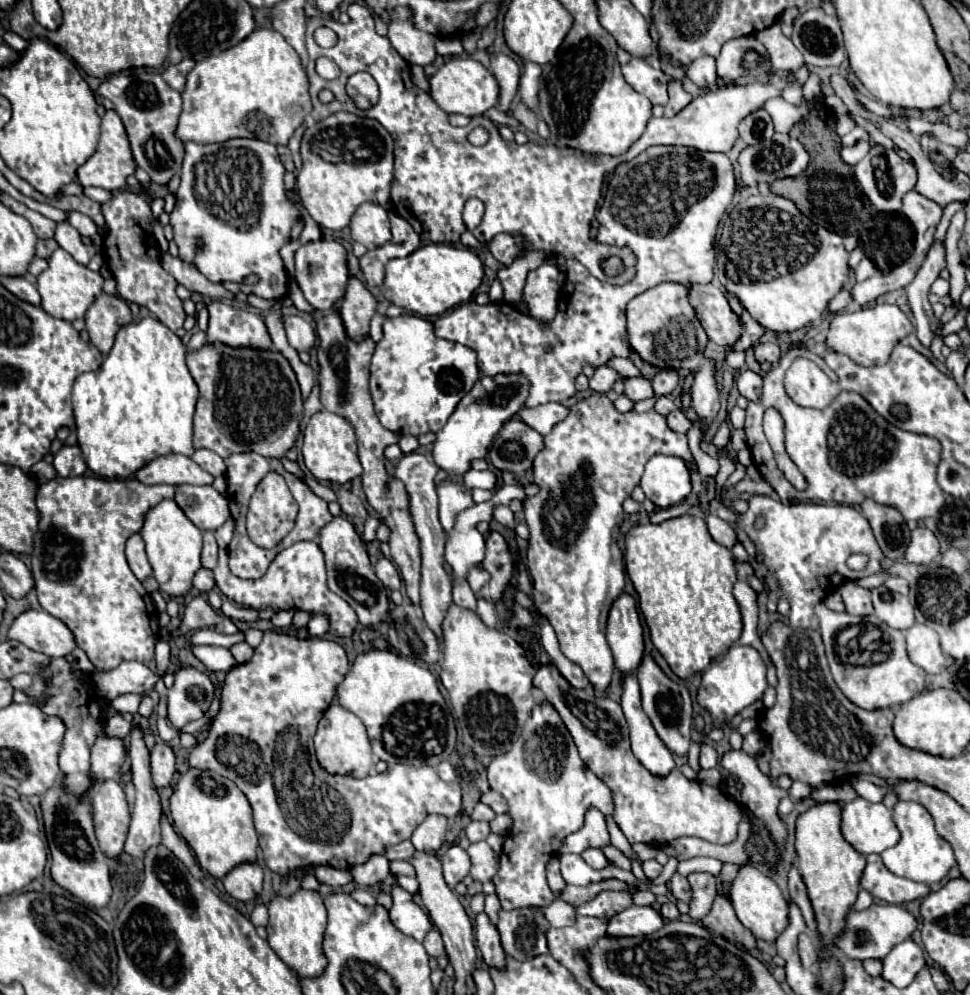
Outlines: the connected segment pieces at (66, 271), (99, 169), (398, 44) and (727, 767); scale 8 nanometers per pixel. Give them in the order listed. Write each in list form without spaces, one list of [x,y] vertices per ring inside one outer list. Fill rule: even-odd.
[[[57,248],[53,252],[53,256],[49,258],[49,268],[39,274],[37,288],[39,288],[39,294],[41,294],[41,308],[47,314],[51,314],[53,318],[73,322],[77,318],[83,318],[87,308],[95,302],[95,298],[101,296],[103,278],[101,278],[99,272],[93,272],[87,266],[75,262],[73,256],[69,252],[65,252],[63,248]]]
[[[107,110],[107,114],[101,120],[101,138],[99,138],[97,152],[77,170],[77,178],[83,186],[99,186],[99,188],[115,192],[115,190],[127,188],[127,178],[135,174],[135,170],[137,170],[137,164],[133,160],[123,122],[115,110]]]
[[[405,8],[391,10],[391,24],[389,24],[389,40],[393,48],[409,62],[417,66],[427,66],[435,62],[435,36],[425,34],[413,26],[411,14]]]
[[[729,750],[729,752],[725,752],[723,758],[721,758],[721,768],[723,768],[727,774],[735,776],[735,778],[743,784],[743,788],[741,788],[741,804],[743,804],[755,818],[759,818],[759,820],[765,824],[765,828],[769,830],[771,838],[773,838],[779,846],[783,846],[785,836],[787,836],[787,828],[785,828],[785,824],[781,822],[781,818],[777,816],[777,806],[779,806],[779,800],[781,800],[783,796],[787,796],[787,790],[773,786],[771,780],[769,780],[769,776],[765,776],[765,774],[757,768],[755,758],[751,758],[749,754],[745,754],[745,752],[741,752],[741,750]]]

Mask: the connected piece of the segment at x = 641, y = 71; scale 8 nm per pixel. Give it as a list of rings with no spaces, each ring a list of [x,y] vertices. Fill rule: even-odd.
[[[633,58],[627,66],[621,68],[627,84],[645,94],[653,104],[665,106],[667,104],[667,76],[661,68],[653,68],[643,58]]]

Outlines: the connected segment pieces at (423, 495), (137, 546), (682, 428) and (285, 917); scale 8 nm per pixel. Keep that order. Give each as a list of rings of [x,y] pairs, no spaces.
[[[419,452],[405,454],[399,460],[399,466],[395,468],[395,476],[405,482],[409,500],[411,500],[411,516],[413,524],[421,542],[421,558],[423,558],[423,568],[421,568],[421,610],[425,616],[427,626],[433,630],[437,640],[441,642],[443,632],[441,632],[441,622],[445,614],[449,612],[453,600],[451,600],[451,576],[443,570],[443,556],[445,556],[445,532],[439,522],[439,510],[437,510],[437,492],[435,492],[435,474],[439,472],[437,464]]]
[[[133,534],[129,540],[127,540],[127,560],[129,560],[129,566],[133,570],[133,574],[143,582],[145,578],[151,576],[151,564],[147,560],[147,554],[145,554],[145,542],[141,538],[141,534]]]
[[[671,412],[667,416],[667,426],[673,430],[673,432],[687,432],[691,422],[685,418],[683,412]]]
[[[297,890],[291,898],[275,896],[269,902],[269,924],[267,924],[267,942],[273,952],[299,976],[299,978],[317,978],[327,966],[321,942],[327,926],[327,910],[317,892]]]

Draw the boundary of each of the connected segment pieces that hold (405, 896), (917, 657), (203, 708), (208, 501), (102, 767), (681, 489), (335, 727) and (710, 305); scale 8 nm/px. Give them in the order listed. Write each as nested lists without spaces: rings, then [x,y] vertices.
[[[393,876],[395,884],[391,890],[391,898],[393,898],[393,908],[389,910],[391,922],[407,936],[415,938],[417,942],[423,942],[425,934],[433,928],[429,916],[425,914],[425,910],[421,910],[415,902],[413,896],[403,890],[397,884],[397,876]]]
[[[913,624],[907,632],[907,652],[913,664],[921,666],[927,674],[939,674],[945,666],[945,654],[939,646],[937,632],[923,624]]]
[[[181,666],[175,672],[175,684],[169,690],[169,720],[175,728],[183,728],[191,720],[199,720],[209,710],[215,686],[207,674],[193,666]]]
[[[181,484],[175,488],[175,502],[199,530],[217,530],[229,518],[229,502],[213,486]]]
[[[99,736],[91,750],[91,770],[97,784],[105,780],[115,780],[127,760],[125,740],[115,736]]]
[[[655,454],[647,464],[639,482],[645,496],[659,508],[681,504],[691,492],[691,472],[677,456]]]
[[[331,704],[323,714],[317,734],[315,734],[315,750],[319,764],[329,774],[349,774],[353,778],[365,778],[373,768],[373,752],[371,742],[367,738],[363,722],[349,710],[339,704]]]
[[[695,284],[695,290],[691,290],[689,298],[709,340],[719,346],[733,346],[741,338],[745,326],[731,310],[725,292],[713,284]]]

